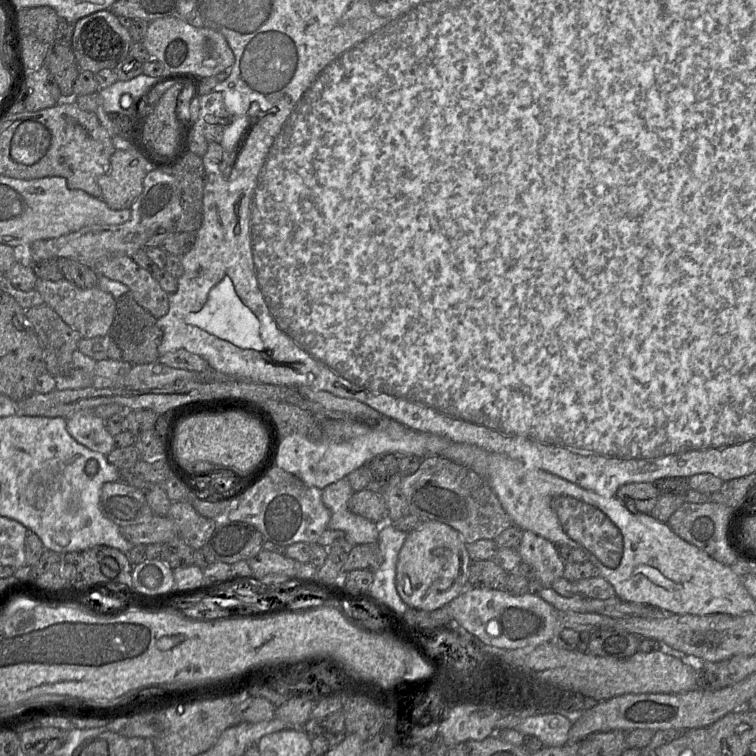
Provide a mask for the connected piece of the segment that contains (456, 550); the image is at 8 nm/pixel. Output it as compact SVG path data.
M425 521L408 532L396 564L396 589L402 600L411 608L433 611L449 605L468 588L472 559L468 544L456 530L434 521Z

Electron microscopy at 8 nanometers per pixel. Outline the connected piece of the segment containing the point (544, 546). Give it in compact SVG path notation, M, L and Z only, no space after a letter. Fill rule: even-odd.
M524 531L517 552L522 563L535 569L537 578L544 586L551 586L556 579L563 577L565 561L551 541L531 531Z

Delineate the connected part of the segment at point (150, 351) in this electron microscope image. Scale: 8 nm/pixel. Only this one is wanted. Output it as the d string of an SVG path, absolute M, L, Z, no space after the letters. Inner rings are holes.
M130 293L116 299L115 316L108 336L120 348L122 360L127 363L149 364L159 359L159 346L163 340L163 332L158 325L158 320L141 307Z

